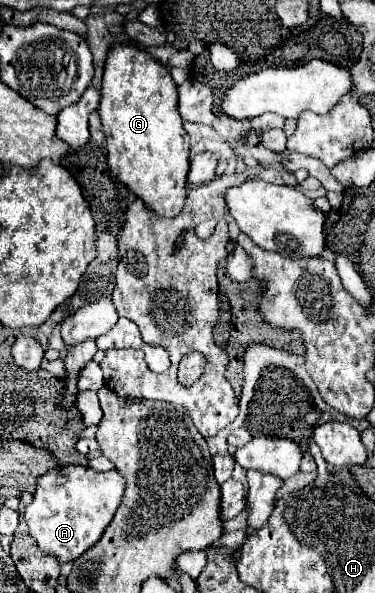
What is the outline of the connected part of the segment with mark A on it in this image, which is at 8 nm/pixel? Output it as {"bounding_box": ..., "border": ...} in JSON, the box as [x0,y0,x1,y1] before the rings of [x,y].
{"bounding_box":[25,466,125,562],"border":[[[63,466],[49,470],[37,482],[33,502],[25,508],[29,534],[45,554],[57,556],[59,562],[73,562],[89,550],[105,532],[121,502],[125,478],[117,470],[97,472],[85,466]]]}

